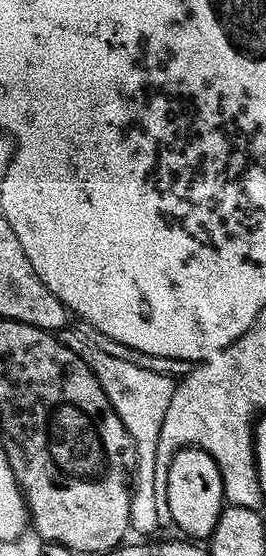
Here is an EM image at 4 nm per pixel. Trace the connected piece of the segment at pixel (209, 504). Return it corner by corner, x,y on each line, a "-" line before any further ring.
181,449
178,452
168,474
168,504
176,529
187,533
190,536
187,538
209,539
214,536
228,502
222,472
211,453
205,453
202,449

